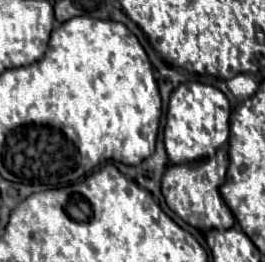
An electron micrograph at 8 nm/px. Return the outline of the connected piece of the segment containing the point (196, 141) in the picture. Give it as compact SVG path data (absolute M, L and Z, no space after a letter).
M182 83L170 95L170 105L164 125L164 145L172 163L190 163L200 157L212 157L228 139L230 105L226 95L210 85Z

